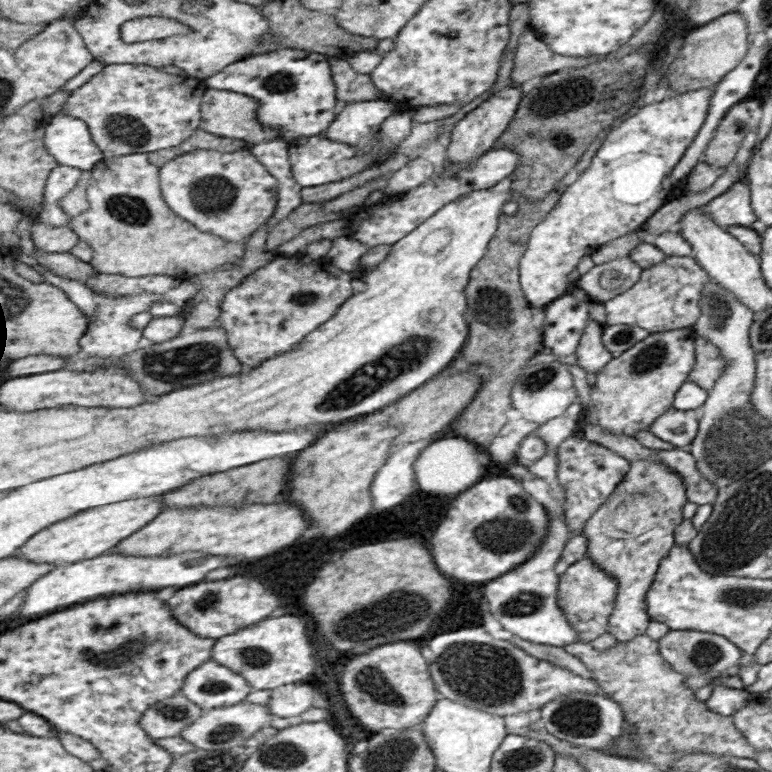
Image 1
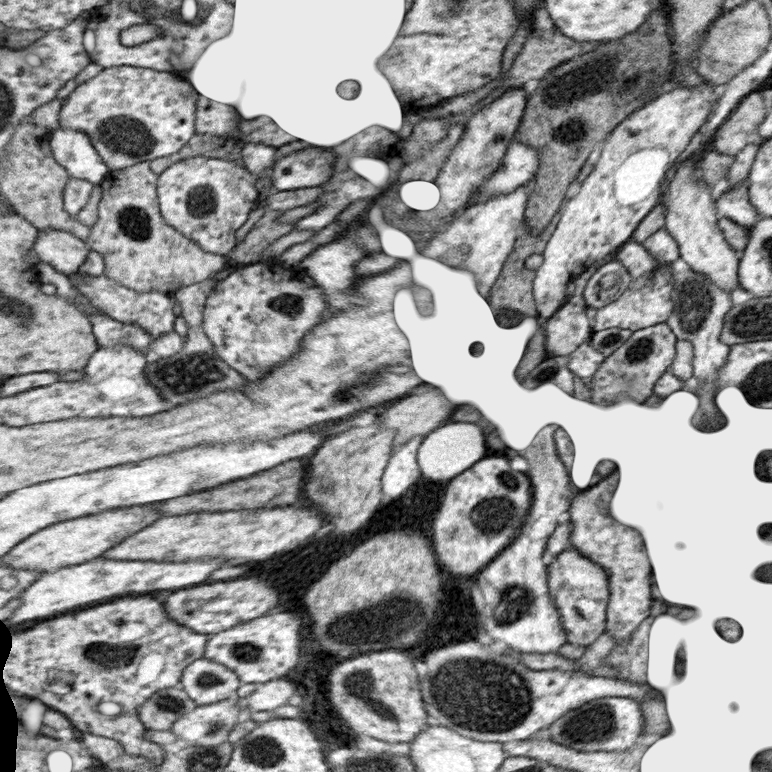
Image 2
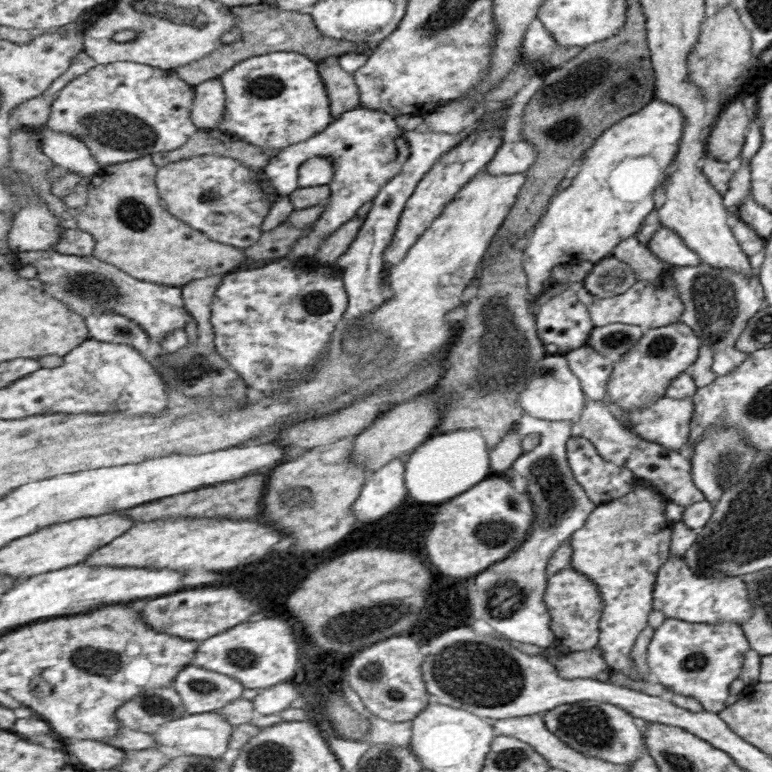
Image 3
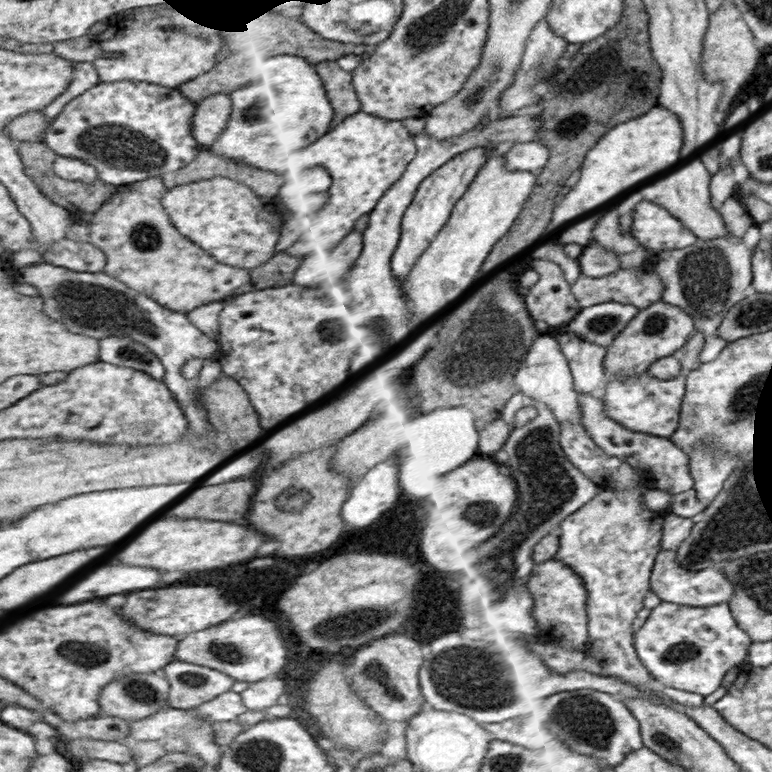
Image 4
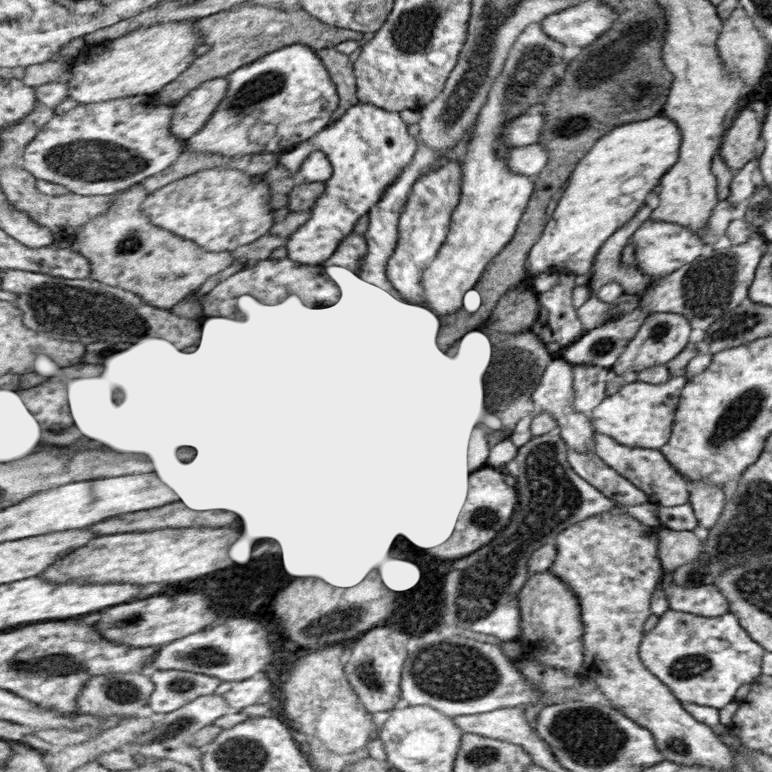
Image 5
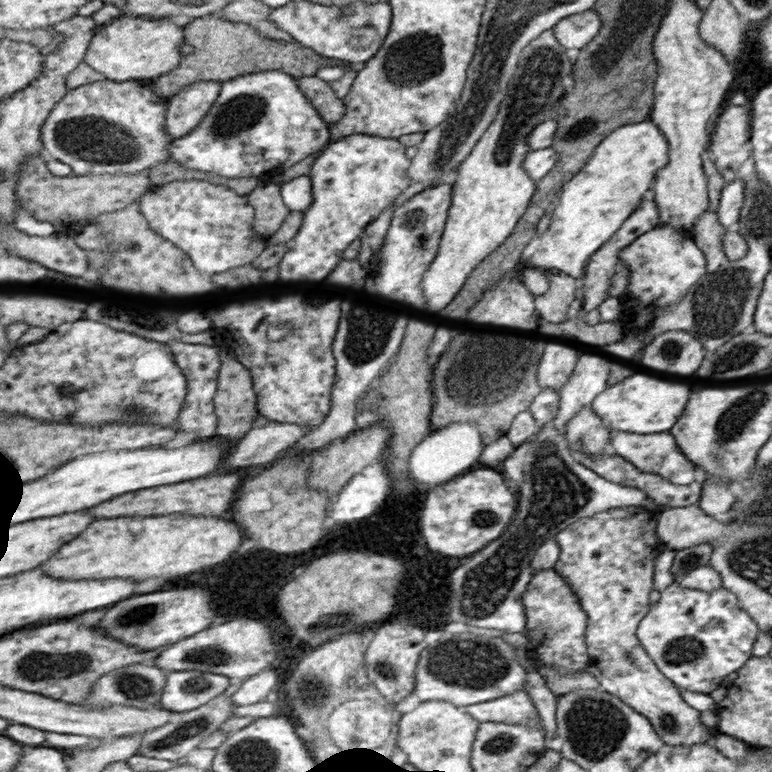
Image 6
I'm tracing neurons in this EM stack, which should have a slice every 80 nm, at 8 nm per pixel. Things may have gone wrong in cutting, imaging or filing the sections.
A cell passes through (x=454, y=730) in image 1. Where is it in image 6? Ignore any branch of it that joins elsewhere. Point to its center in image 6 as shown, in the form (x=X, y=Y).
(x=439, y=737)

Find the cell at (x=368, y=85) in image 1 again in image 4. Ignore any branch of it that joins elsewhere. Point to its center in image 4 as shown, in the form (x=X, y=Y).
(x=346, y=101)

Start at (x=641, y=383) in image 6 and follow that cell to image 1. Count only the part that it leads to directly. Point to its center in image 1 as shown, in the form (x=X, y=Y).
(x=678, y=428)

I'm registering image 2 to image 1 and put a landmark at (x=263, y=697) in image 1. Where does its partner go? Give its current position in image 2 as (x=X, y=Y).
(x=253, y=691)

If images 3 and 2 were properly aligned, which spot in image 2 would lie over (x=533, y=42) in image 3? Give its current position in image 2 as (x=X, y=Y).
(x=543, y=32)

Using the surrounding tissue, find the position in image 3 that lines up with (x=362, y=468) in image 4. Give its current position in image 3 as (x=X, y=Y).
(x=366, y=471)

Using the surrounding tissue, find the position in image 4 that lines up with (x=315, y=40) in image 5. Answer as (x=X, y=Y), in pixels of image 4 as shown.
(x=306, y=55)

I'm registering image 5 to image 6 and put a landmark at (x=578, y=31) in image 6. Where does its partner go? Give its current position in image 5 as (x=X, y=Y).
(x=577, y=27)

